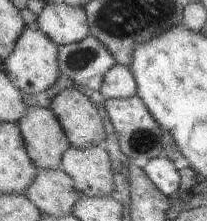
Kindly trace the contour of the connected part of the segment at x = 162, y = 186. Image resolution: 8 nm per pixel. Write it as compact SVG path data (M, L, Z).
M153 158L142 169L152 184L167 198L172 199L180 189L180 172L168 158Z

